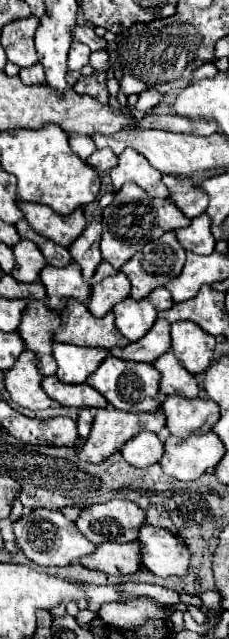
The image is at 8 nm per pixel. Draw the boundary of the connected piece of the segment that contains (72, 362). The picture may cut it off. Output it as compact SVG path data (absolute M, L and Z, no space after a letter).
M54 343L54 357L58 363L56 377L62 383L84 383L108 357L108 351Z

